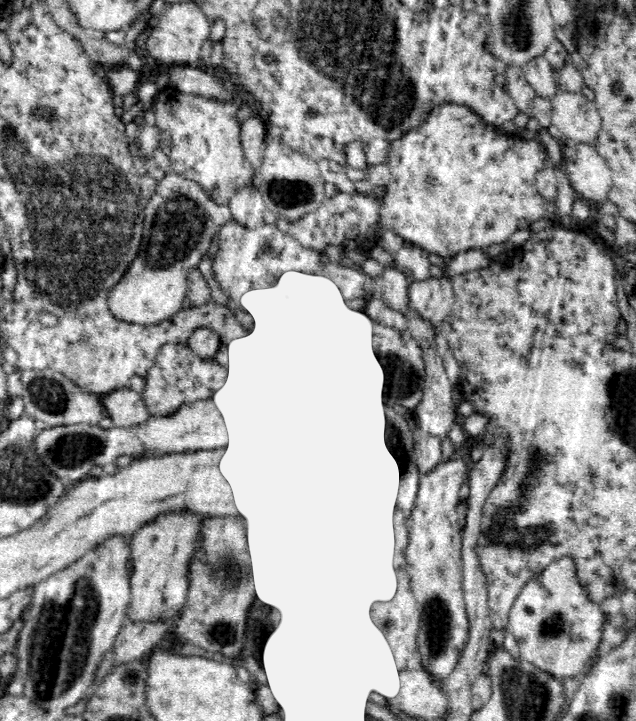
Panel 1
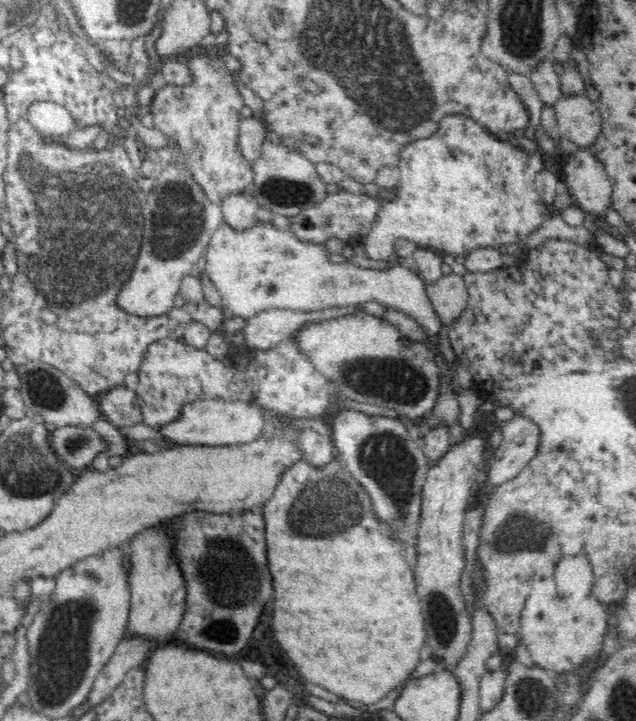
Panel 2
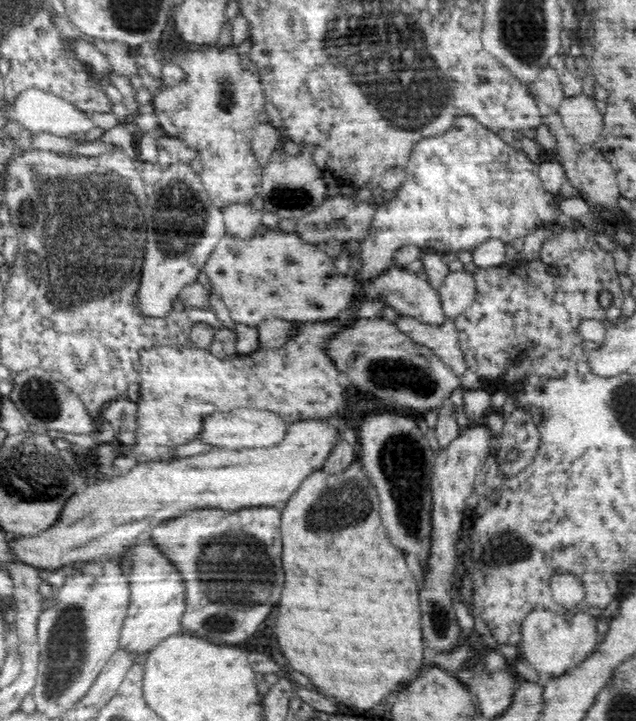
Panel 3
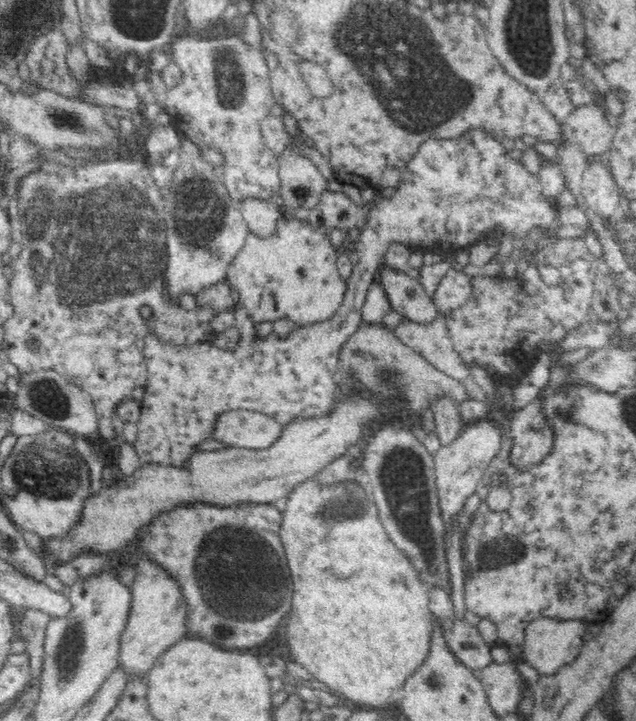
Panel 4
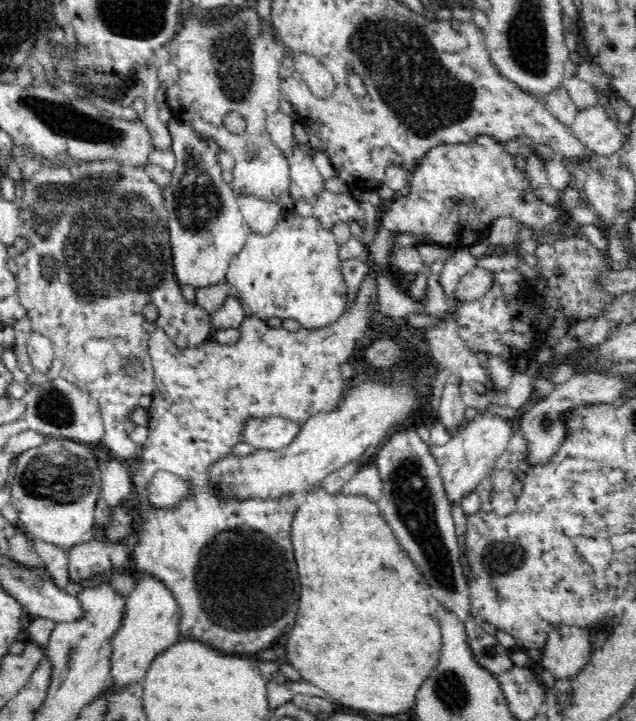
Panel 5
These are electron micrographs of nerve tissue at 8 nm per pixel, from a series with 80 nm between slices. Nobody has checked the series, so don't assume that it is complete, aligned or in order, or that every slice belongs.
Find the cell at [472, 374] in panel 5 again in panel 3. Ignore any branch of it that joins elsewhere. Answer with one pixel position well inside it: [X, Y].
[444, 340]

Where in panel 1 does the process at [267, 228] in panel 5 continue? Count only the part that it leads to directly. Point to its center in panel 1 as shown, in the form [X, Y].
[247, 207]

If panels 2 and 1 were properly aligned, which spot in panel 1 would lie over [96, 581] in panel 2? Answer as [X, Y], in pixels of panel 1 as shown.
[96, 582]

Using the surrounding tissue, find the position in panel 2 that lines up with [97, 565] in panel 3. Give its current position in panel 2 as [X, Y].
[98, 566]

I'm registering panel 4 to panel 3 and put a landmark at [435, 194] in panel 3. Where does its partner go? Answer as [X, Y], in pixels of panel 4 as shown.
[426, 194]

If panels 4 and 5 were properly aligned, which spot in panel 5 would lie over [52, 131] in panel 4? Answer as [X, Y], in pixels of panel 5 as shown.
[45, 130]

